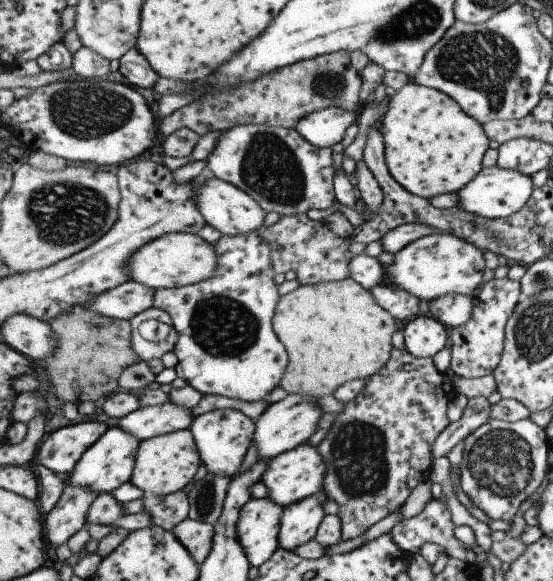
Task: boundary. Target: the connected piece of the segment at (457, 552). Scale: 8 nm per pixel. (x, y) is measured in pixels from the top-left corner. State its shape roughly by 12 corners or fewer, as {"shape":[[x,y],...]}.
{"shape":[[432,499],[389,532],[400,549],[442,546],[449,558],[476,565],[478,554],[456,539],[452,511]]}

